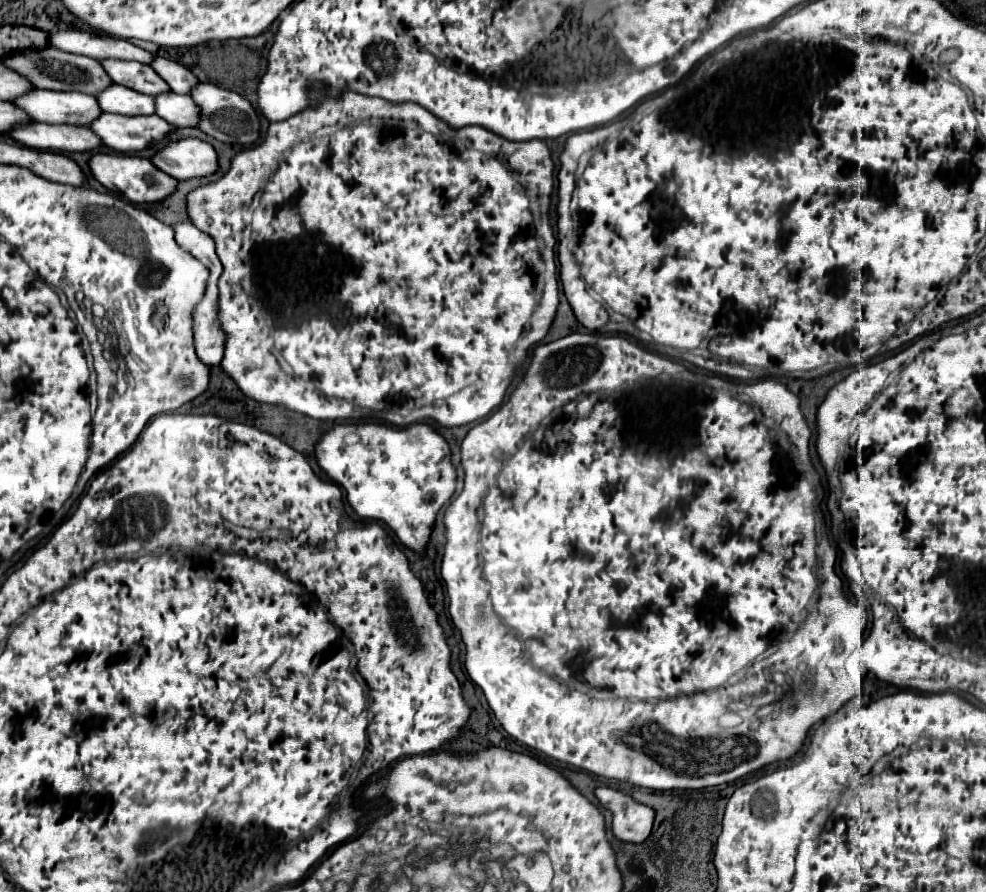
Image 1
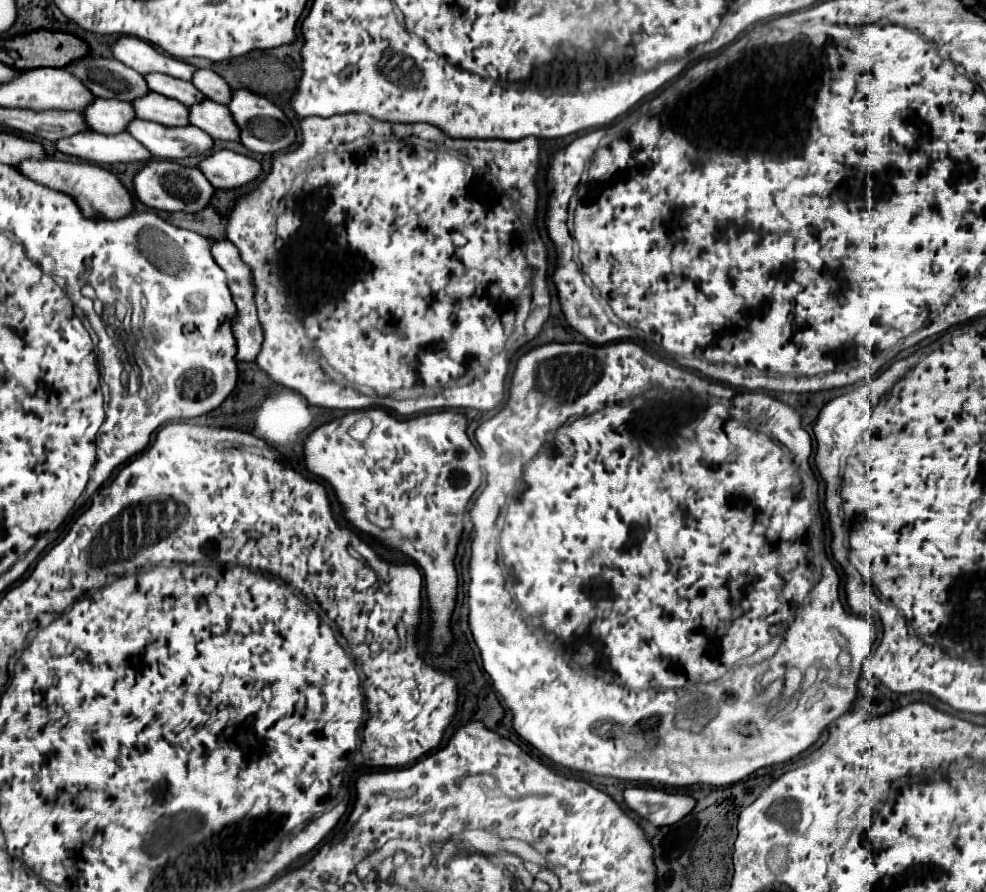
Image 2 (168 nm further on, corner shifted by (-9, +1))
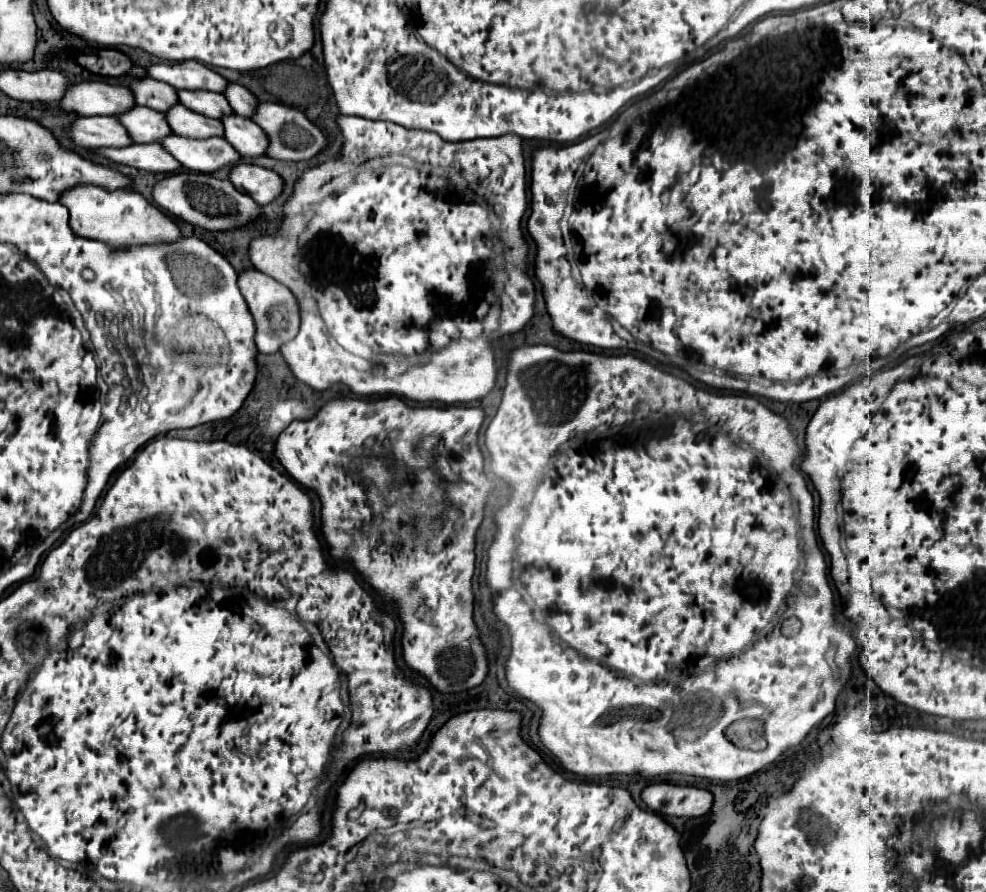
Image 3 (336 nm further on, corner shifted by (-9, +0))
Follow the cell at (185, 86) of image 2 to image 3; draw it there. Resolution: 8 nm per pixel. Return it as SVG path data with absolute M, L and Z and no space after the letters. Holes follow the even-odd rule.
M177 90L177 98L183 106L191 108L193 112L199 112L209 118L219 118L231 112L231 106L227 104L225 96L219 92L207 92L207 90Z

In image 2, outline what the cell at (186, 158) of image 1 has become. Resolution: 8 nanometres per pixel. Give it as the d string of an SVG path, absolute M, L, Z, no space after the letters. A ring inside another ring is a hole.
M225 149L203 157L199 161L199 169L217 189L239 189L263 173L259 161Z

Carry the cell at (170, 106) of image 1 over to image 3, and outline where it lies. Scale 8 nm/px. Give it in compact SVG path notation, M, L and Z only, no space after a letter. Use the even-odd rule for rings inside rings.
M229 114L221 118L223 122L223 138L245 158L263 156L267 148L267 136L263 136L263 130L255 126L249 118L243 118L239 114Z

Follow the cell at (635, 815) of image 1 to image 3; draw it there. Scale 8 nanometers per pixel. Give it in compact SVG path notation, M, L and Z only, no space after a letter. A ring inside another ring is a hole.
M651 784L643 788L641 800L653 812L661 816L697 818L703 816L713 802L711 792L693 786L673 786L673 784Z

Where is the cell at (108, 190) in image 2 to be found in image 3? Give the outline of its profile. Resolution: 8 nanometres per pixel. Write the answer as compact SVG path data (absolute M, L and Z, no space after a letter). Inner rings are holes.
M77 184L65 190L59 198L61 204L69 208L69 224L73 232L79 236L91 236L95 240L103 240L113 248L123 248L131 244L155 244L155 242L171 242L179 240L181 232L177 224L163 214L159 208L149 204L141 194L129 192L125 188L107 190L93 184Z

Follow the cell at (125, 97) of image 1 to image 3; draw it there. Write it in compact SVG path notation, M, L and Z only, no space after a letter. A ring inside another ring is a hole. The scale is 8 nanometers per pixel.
M173 104L163 112L171 132L187 138L209 138L223 136L223 128L219 128L219 120L197 114L183 104Z

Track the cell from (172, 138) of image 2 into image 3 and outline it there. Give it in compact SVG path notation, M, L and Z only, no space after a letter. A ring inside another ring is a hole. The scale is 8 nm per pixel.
M165 136L159 140L159 144L187 170L195 170L195 172L215 172L223 166L229 164L237 164L239 162L239 154L235 152L235 148L231 148L231 144L227 144L227 140L213 136L213 138L185 138L185 136Z

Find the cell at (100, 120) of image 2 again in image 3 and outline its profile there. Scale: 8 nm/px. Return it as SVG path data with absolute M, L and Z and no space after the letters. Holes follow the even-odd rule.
M145 106L129 108L127 112L121 112L115 118L127 130L129 138L135 142L155 142L159 140L159 136L171 134L167 124L163 124L161 112Z

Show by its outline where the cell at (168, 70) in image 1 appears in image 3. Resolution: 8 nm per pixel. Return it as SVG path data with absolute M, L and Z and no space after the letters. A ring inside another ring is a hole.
M233 82L227 84L223 96L227 98L233 112L239 114L239 116L251 116L251 108L255 108L255 104L257 104L255 96L247 88L243 88L239 84L233 84Z

